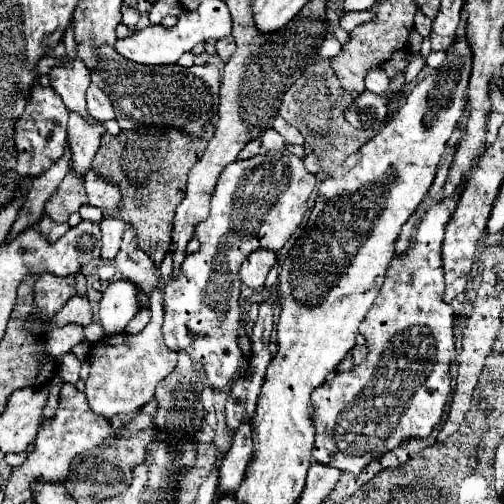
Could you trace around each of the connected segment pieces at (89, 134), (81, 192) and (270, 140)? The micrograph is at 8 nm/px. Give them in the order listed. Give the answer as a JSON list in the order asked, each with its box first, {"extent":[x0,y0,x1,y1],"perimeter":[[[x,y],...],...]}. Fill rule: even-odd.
[{"extent":[68,112,105,174],"perimeter":[[[76,112],[69,113],[68,142],[72,148],[72,168],[78,168],[78,172],[86,174],[105,131],[101,124],[87,124]]]},{"extent":[46,170,88,224],"perimeter":[[[68,170],[62,184],[54,192],[54,196],[46,202],[46,214],[56,224],[68,222],[68,216],[72,212],[78,212],[78,208],[87,203],[88,196],[84,184],[84,178],[80,174],[76,174],[74,170]]]},{"extent":[260,128,284,150],"perimeter":[[[272,128],[264,130],[262,136],[260,136],[260,140],[262,140],[262,144],[264,144],[268,150],[276,150],[276,148],[282,148],[282,146],[284,146],[282,136],[280,136],[276,130],[272,130]]]}]

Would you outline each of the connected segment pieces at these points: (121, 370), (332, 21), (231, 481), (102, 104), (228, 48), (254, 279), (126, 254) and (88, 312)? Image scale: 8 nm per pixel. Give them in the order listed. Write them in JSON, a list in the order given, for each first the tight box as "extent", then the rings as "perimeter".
[{"extent":[86,292,176,418],"perimeter":[[[162,292],[150,296],[150,324],[136,336],[118,334],[104,336],[90,350],[92,370],[86,378],[86,398],[94,412],[112,418],[116,414],[130,414],[140,410],[154,398],[154,390],[162,378],[176,368],[176,352],[166,348],[162,340]]]},{"extent":[326,8,350,44],"perimeter":[[[332,8],[326,10],[326,22],[328,22],[328,30],[338,38],[340,44],[344,44],[344,42],[350,40],[350,38],[348,38],[348,32],[340,26],[340,16],[338,16]]]},{"extent":[220,422,252,492],"perimeter":[[[244,422],[236,434],[230,452],[226,454],[220,468],[220,488],[222,492],[234,492],[242,482],[246,466],[252,458],[252,440],[250,440],[250,422]]]},{"extent":[86,84,114,122],"perimeter":[[[90,84],[88,92],[86,92],[86,100],[88,100],[88,114],[100,122],[106,120],[114,120],[114,106],[110,102],[110,98],[94,84]]]},{"extent":[216,36,236,62],"perimeter":[[[226,36],[226,38],[222,38],[222,40],[216,42],[216,54],[218,54],[218,58],[222,62],[228,62],[230,60],[234,48],[236,48],[236,44],[234,44],[234,38],[232,36]]]},{"extent":[240,248,276,288],"perimeter":[[[258,248],[254,250],[240,268],[240,280],[250,288],[262,288],[268,270],[276,262],[276,254],[272,250]]]},{"extent":[116,228,160,296],"perimeter":[[[126,228],[120,252],[116,256],[116,268],[126,280],[136,282],[148,296],[160,282],[160,268],[154,260],[136,246],[134,228]]]},{"extent":[48,296,92,328],"perimeter":[[[72,296],[64,304],[64,308],[52,318],[48,328],[64,326],[70,322],[76,322],[76,324],[90,324],[92,322],[92,308],[90,308],[90,302],[86,296]]]}]

